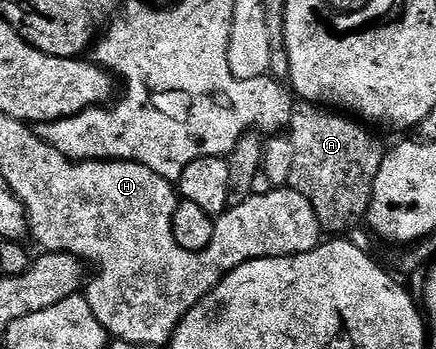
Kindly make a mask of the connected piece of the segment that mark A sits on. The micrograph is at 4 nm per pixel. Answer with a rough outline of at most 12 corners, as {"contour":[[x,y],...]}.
{"contour":[[301,100],[289,186],[322,231],[369,217],[387,150],[344,113]]}

